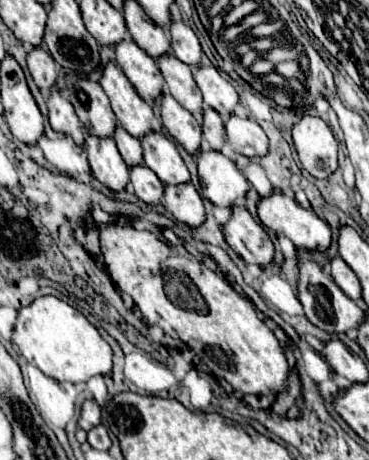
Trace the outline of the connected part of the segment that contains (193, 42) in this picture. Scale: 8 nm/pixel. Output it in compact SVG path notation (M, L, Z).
M173 21L171 23L171 47L173 47L173 55L183 61L189 67L201 67L203 63L203 51L199 45L199 39L195 37L195 33L191 31L191 27L187 27L183 21Z

